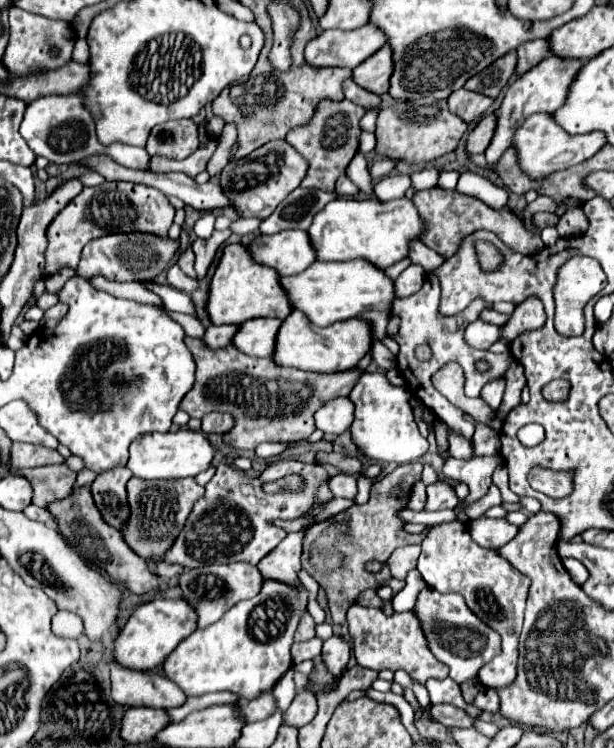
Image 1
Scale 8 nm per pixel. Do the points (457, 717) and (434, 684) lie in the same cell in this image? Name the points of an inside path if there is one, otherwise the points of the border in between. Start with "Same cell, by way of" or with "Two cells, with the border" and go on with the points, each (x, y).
Two cells, with the border (431, 705), (446, 703), (448, 705), (454, 705), (455, 707), (467, 711)

